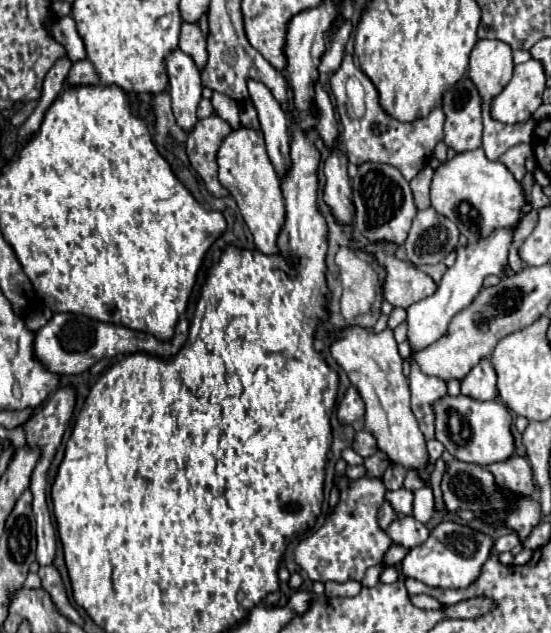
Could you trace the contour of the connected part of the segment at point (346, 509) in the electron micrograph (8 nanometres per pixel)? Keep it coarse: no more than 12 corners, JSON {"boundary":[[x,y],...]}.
{"boundary":[[337,480],[341,500],[297,544],[313,582],[361,582],[391,538],[385,486]]}

